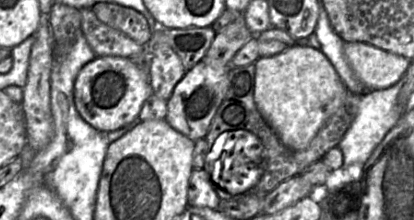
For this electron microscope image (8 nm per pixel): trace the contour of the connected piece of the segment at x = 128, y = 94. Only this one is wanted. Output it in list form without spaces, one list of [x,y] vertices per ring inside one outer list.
[[[99,56],[80,70],[74,83],[74,102],[80,116],[103,132],[117,130],[135,120],[145,100],[153,94],[149,74],[129,58]]]

